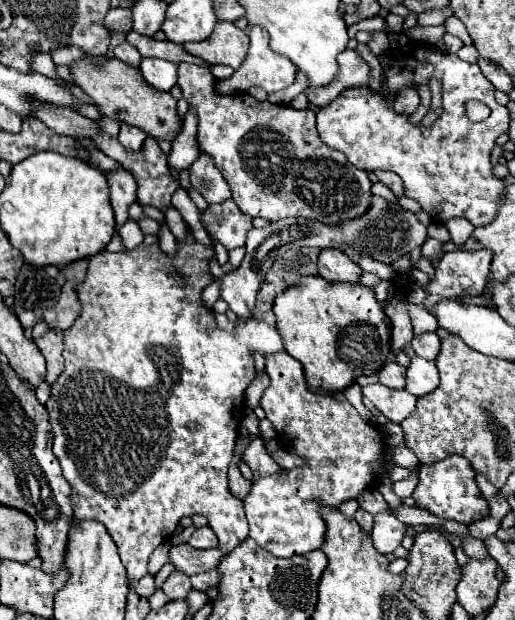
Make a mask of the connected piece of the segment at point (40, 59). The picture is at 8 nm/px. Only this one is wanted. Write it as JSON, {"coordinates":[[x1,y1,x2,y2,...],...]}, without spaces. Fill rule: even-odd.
{"coordinates":[[36,53,36,55,34,55,34,59,32,59,32,71,38,71,38,73,46,75,46,77,54,79,54,81,60,83,60,85,64,83,64,81,58,77,56,67,54,67,54,61,52,61,52,57,50,57,48,53]]}

